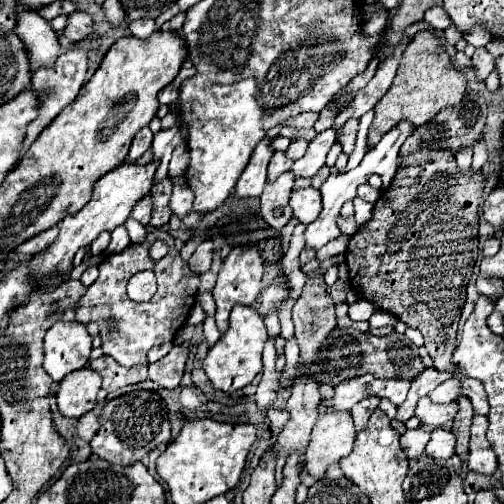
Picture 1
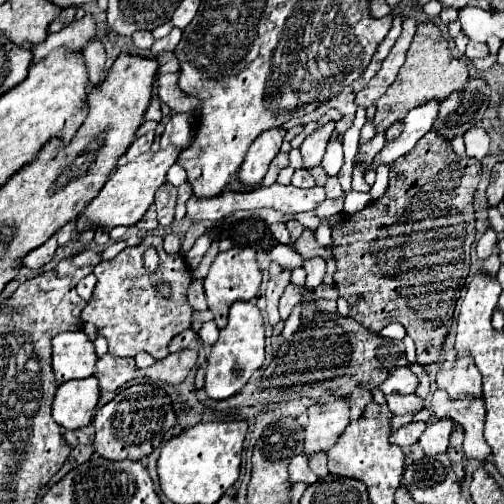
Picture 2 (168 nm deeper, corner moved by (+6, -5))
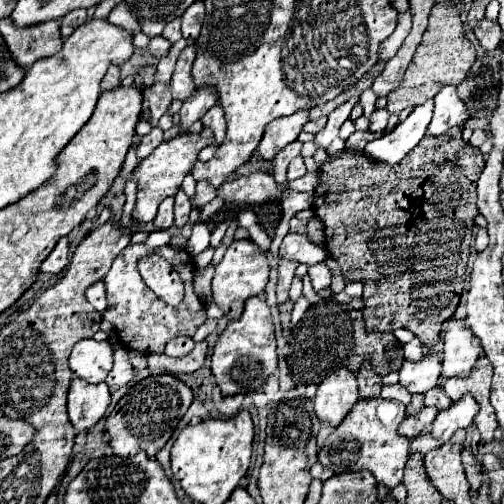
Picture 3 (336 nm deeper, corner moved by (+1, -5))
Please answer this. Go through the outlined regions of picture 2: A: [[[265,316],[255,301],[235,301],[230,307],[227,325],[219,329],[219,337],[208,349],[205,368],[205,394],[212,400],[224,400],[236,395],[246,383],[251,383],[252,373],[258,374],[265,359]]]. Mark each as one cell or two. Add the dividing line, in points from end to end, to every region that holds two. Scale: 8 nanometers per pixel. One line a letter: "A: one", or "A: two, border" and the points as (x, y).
A: one

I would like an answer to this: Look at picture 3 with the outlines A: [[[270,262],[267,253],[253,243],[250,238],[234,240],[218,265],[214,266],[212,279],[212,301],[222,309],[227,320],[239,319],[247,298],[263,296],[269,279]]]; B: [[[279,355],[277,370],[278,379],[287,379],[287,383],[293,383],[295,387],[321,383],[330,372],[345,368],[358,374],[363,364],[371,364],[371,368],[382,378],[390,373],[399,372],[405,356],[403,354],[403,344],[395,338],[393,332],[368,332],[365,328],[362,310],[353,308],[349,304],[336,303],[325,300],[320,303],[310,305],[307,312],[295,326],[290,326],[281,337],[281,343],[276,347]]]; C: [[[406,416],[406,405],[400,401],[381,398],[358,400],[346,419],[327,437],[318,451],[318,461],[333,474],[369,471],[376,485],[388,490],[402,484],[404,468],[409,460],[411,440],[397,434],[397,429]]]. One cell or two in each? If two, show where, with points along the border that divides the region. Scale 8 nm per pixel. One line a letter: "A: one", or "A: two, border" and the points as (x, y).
A: one
B: one
C: one

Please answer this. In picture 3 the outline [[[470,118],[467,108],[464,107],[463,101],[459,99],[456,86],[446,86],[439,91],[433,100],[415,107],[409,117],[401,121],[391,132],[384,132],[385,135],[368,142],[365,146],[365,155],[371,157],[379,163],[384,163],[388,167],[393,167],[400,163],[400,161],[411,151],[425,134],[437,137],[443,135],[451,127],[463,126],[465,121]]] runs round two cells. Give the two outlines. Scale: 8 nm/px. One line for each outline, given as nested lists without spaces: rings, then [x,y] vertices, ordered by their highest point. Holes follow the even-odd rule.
[[[456,86],[443,87],[432,101],[434,101],[434,109],[425,131],[427,135],[433,137],[443,135],[451,127],[463,126],[470,118],[463,101],[459,99]]]
[[[434,101],[415,107],[409,117],[401,121],[391,132],[368,142],[365,146],[365,155],[388,167],[393,167],[411,151],[421,138],[424,137],[428,123],[431,121],[434,109]]]

